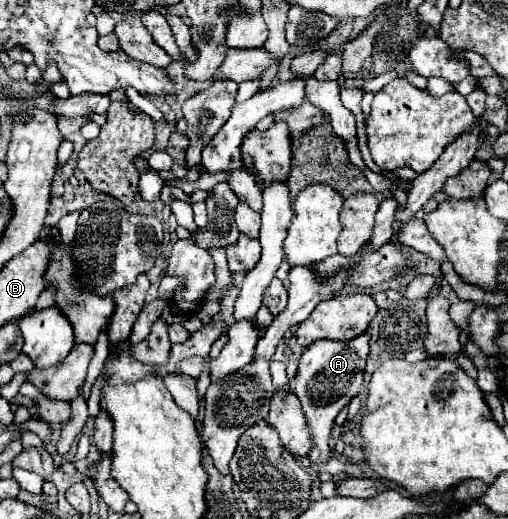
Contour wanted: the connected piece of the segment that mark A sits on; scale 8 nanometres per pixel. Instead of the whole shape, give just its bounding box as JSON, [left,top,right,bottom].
[294,333,370,463]

